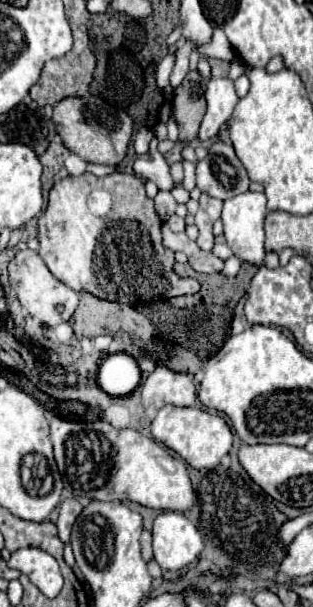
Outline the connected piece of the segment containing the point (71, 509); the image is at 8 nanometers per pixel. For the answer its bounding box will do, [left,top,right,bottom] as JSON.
[56,499,82,543]

